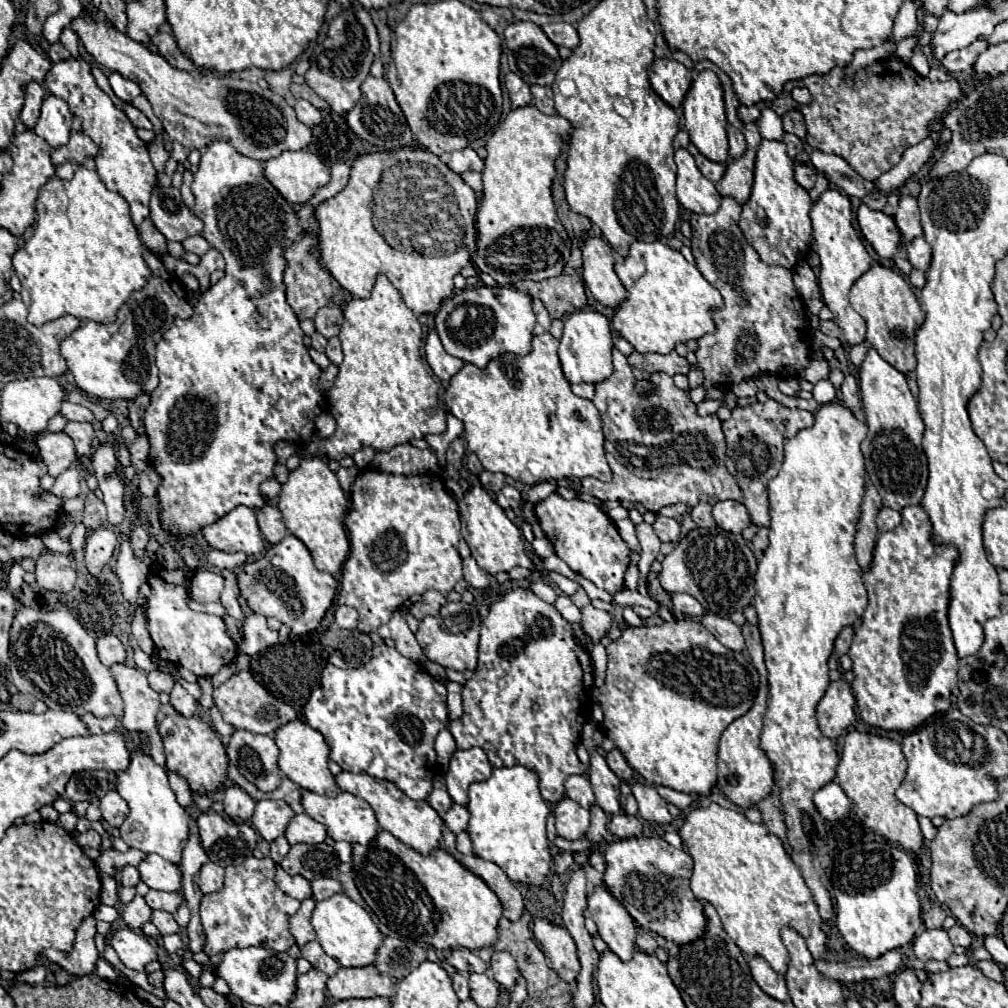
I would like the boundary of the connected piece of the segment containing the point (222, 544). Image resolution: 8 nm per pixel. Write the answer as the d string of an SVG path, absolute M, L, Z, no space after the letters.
M237 506L215 524L205 526L203 538L211 548L223 552L243 552L247 556L257 556L265 550L265 540L257 526L255 510L247 506Z

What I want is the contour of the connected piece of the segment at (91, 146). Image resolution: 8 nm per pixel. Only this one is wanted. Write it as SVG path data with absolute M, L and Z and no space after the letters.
M71 132L71 140L65 146L51 150L51 160L55 166L63 162L83 164L85 158L95 158L95 156L97 156L97 144L83 132Z

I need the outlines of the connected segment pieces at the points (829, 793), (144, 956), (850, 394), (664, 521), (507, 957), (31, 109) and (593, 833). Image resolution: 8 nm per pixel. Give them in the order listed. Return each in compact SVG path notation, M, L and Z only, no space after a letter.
M829 782L817 790L813 804L817 808L817 814L825 820L841 820L851 810L851 800L845 796L843 788L837 782Z
M131 928L115 930L111 936L111 946L115 948L121 962L131 970L143 970L145 964L157 960L157 948L143 936L133 932Z
M845 376L843 386L841 386L841 394L843 394L843 402L849 410L853 410L853 412L863 410L863 402L861 402L861 396L859 396L859 386L857 386L857 380L853 376Z
M659 516L653 524L657 536L661 542L679 542L679 536L681 536L681 526L677 524L677 520L673 518L667 518L667 516Z
M495 952L493 954L491 972L493 972L495 982L507 992L513 992L519 976L521 976L517 970L517 964L509 952Z
M27 82L23 90L25 90L25 104L21 110L21 120L27 124L27 128L33 128L45 98L45 90L39 82Z
M593 806L591 808L591 826L589 826L589 832L587 832L587 836L595 842L595 844L599 844L601 840L603 840L603 834L607 832L607 816L605 816L605 812L599 808L599 806Z

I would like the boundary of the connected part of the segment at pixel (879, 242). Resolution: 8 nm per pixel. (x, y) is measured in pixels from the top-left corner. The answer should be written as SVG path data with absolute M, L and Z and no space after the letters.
M861 204L857 210L857 222L859 222L861 234L877 250L877 254L881 258L895 256L895 252L901 244L901 232L899 232L893 216L887 216L879 210L871 210L869 206Z

